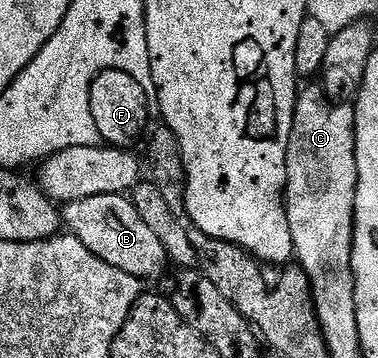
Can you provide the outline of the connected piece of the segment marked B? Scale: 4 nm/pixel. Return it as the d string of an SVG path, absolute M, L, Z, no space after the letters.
M97 194L93 198L77 198L62 205L61 224L70 235L77 237L85 250L97 254L101 262L109 262L109 266L117 266L117 270L135 276L141 282L147 282L150 276L159 276L169 268L165 246L161 246L157 234L153 234L153 229L145 222L145 218L141 218L137 206L133 206L133 202L126 195Z

